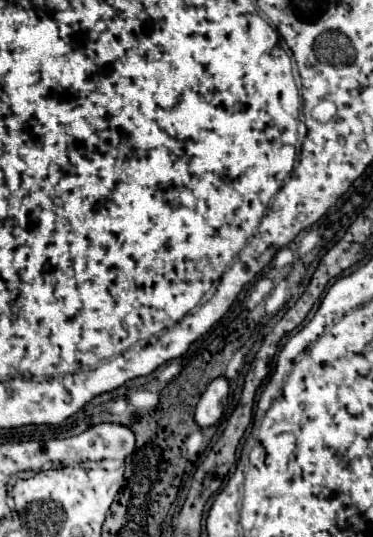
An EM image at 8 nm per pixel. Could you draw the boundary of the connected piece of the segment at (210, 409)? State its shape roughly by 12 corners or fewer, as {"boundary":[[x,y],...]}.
{"boundary":[[218,377],[196,405],[198,427],[218,423],[226,401],[228,381]]}

